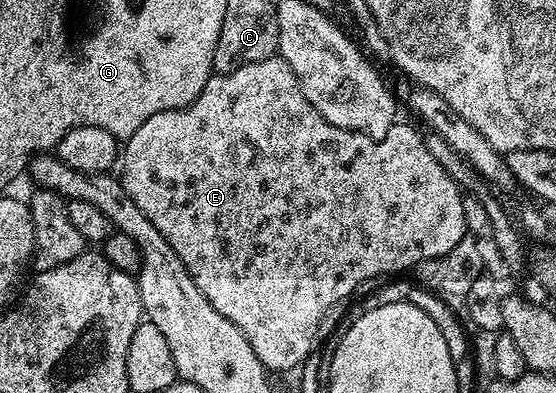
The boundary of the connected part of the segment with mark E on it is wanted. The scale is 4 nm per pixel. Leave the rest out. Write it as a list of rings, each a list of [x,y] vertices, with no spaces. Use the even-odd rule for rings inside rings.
[[[274,56],[255,64],[243,64],[243,68],[235,68],[235,72],[230,74],[213,74],[203,92],[199,92],[197,99],[185,109],[164,110],[151,116],[151,120],[146,120],[139,127],[139,132],[124,139],[123,153],[119,158],[119,177],[127,188],[127,196],[139,204],[139,212],[143,212],[143,216],[147,216],[147,220],[163,232],[163,240],[175,248],[175,256],[183,260],[183,268],[191,272],[191,280],[195,280],[199,292],[211,300],[211,308],[215,308],[219,316],[227,316],[227,320],[231,320],[231,324],[247,336],[247,344],[251,344],[265,368],[269,372],[293,370],[314,353],[317,325],[336,302],[343,301],[352,290],[359,289],[364,282],[380,274],[397,276],[400,270],[412,271],[423,260],[451,252],[451,248],[467,236],[462,189],[434,159],[430,144],[421,139],[422,131],[416,125],[401,125],[395,124],[387,136],[376,139],[331,124],[313,107],[311,100],[303,96],[303,88],[295,72],[291,72],[291,64],[280,56]]]

